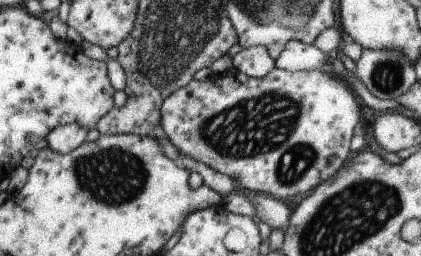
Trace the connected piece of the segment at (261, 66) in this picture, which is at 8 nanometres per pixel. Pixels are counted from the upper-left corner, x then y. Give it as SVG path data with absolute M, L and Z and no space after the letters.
M259 46L241 48L230 60L233 68L255 79L265 77L274 68L274 59L267 55L267 49Z

